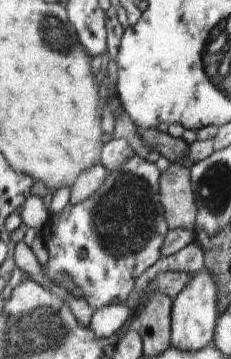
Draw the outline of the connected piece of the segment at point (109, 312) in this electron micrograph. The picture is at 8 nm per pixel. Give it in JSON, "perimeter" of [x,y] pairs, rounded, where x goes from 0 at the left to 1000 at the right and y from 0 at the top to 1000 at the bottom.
{"perimeter":[[[545,844],[450,850],[407,864],[381,914],[416,928],[420,942],[468,942],[563,900],[580,869]]]}

